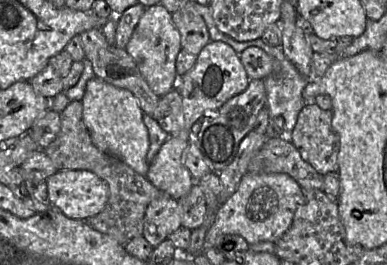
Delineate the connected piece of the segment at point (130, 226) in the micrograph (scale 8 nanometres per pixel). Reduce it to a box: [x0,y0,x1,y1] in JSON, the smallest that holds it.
[42,101,162,246]

